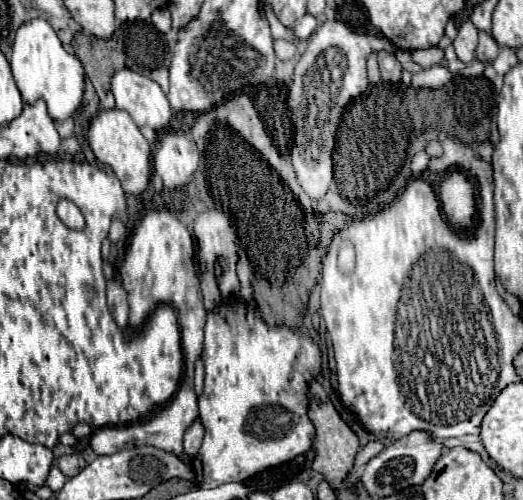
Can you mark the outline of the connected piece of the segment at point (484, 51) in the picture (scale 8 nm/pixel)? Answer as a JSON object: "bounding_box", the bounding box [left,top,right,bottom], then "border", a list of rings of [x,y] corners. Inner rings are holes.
{"bounding_box":[477,31,499,61],"border":[[[479,31],[479,45],[477,45],[477,59],[479,61],[493,61],[499,53],[499,45],[495,43],[495,39],[485,33],[485,31]]]}

